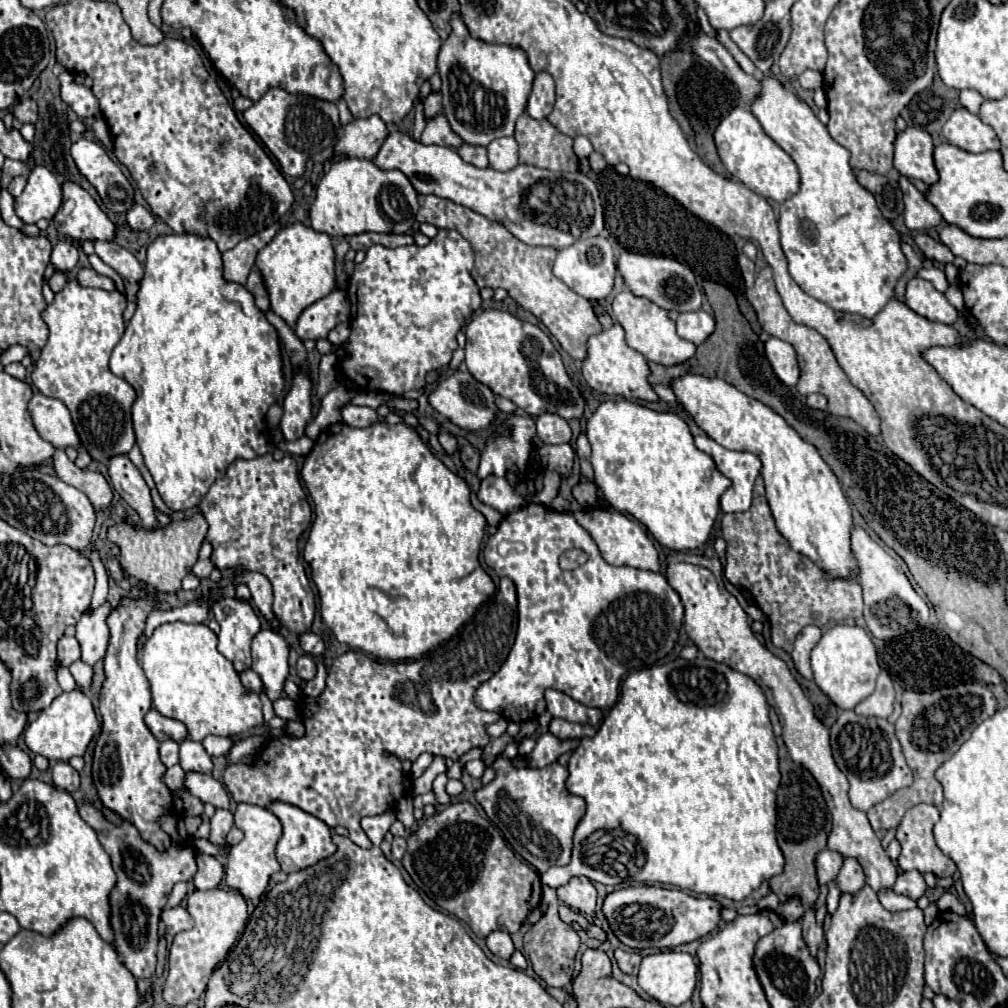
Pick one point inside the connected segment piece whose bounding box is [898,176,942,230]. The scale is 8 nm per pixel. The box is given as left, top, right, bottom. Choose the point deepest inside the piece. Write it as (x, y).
(919, 214)

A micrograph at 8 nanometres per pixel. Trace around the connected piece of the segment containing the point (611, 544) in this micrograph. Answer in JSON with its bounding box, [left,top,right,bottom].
[572,508,660,570]

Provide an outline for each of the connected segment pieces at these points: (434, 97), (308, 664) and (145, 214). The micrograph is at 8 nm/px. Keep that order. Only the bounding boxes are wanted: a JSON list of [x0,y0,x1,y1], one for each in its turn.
[[424,94,442,120],[296,654,316,682],[128,204,154,232]]

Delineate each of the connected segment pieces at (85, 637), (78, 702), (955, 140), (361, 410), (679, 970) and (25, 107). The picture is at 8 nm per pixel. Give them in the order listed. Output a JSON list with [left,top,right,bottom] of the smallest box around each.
[[76,604,112,666],[24,690,100,760],[942,108,1000,152],[342,404,378,426],[638,952,698,1006],[12,96,38,122]]

